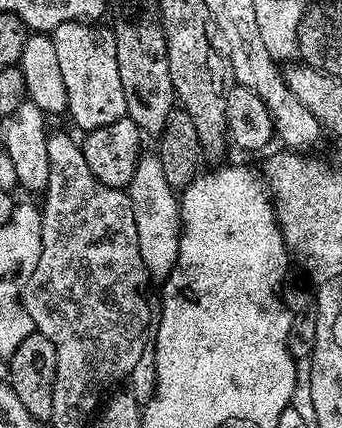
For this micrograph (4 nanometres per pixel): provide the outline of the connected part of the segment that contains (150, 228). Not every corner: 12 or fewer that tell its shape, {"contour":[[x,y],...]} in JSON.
{"contour":[[157,156],[139,157],[128,193],[142,263],[164,280],[178,259],[179,195]]}

